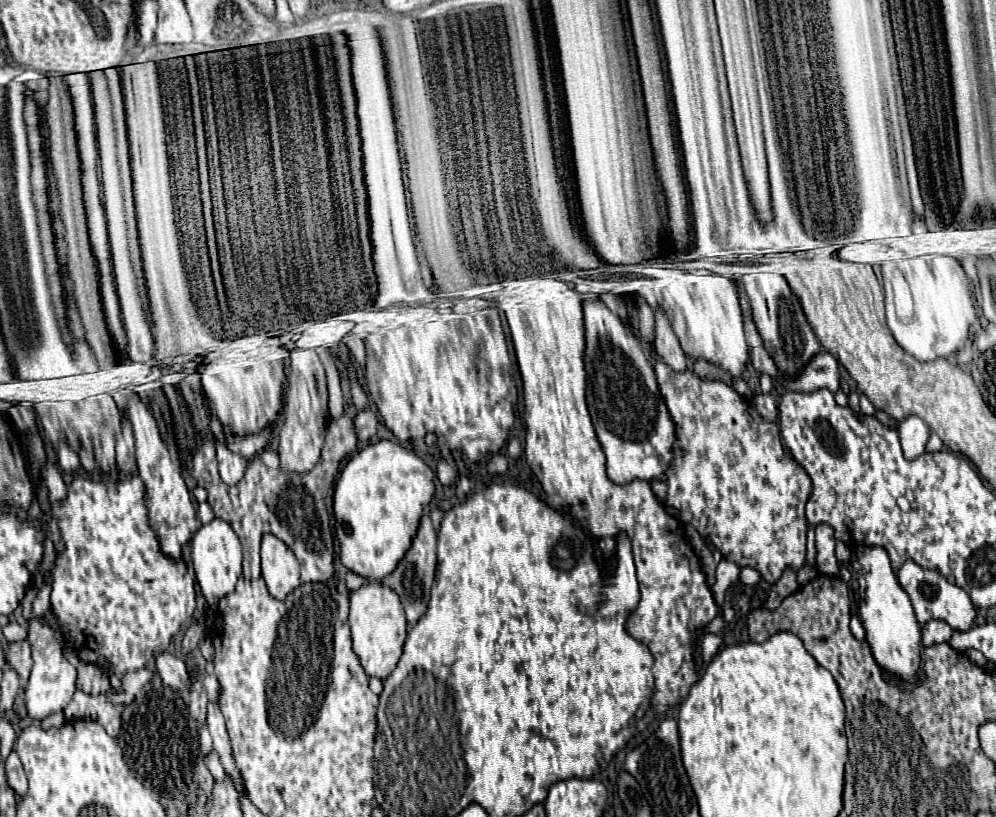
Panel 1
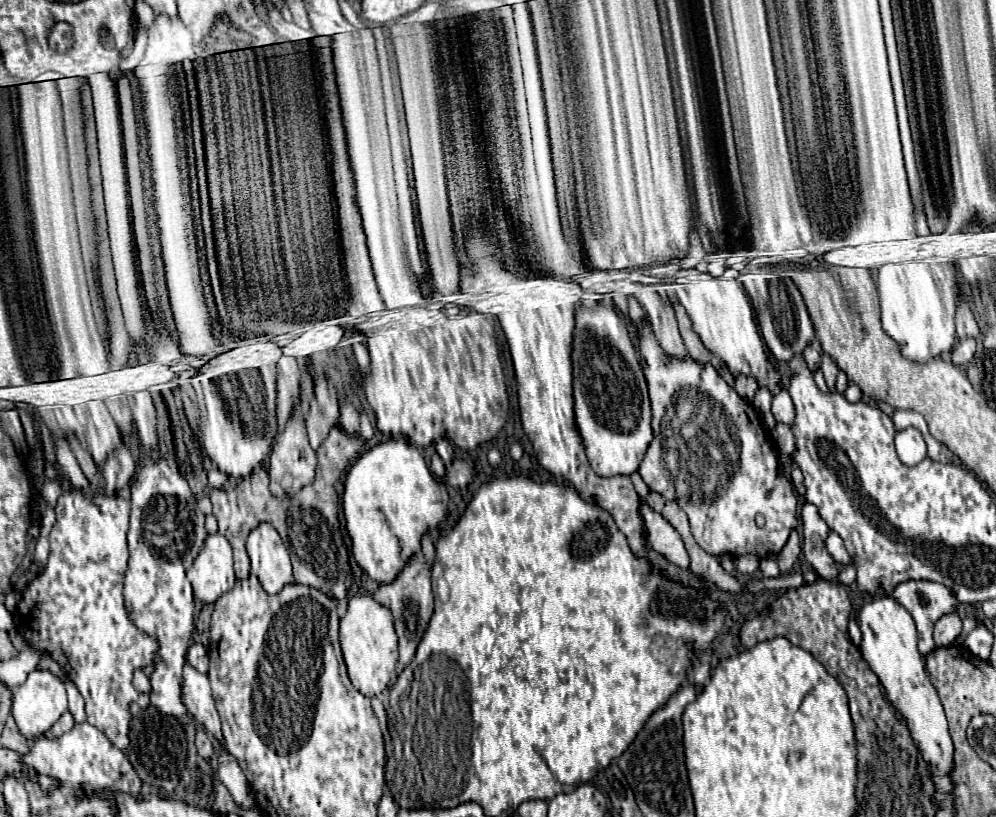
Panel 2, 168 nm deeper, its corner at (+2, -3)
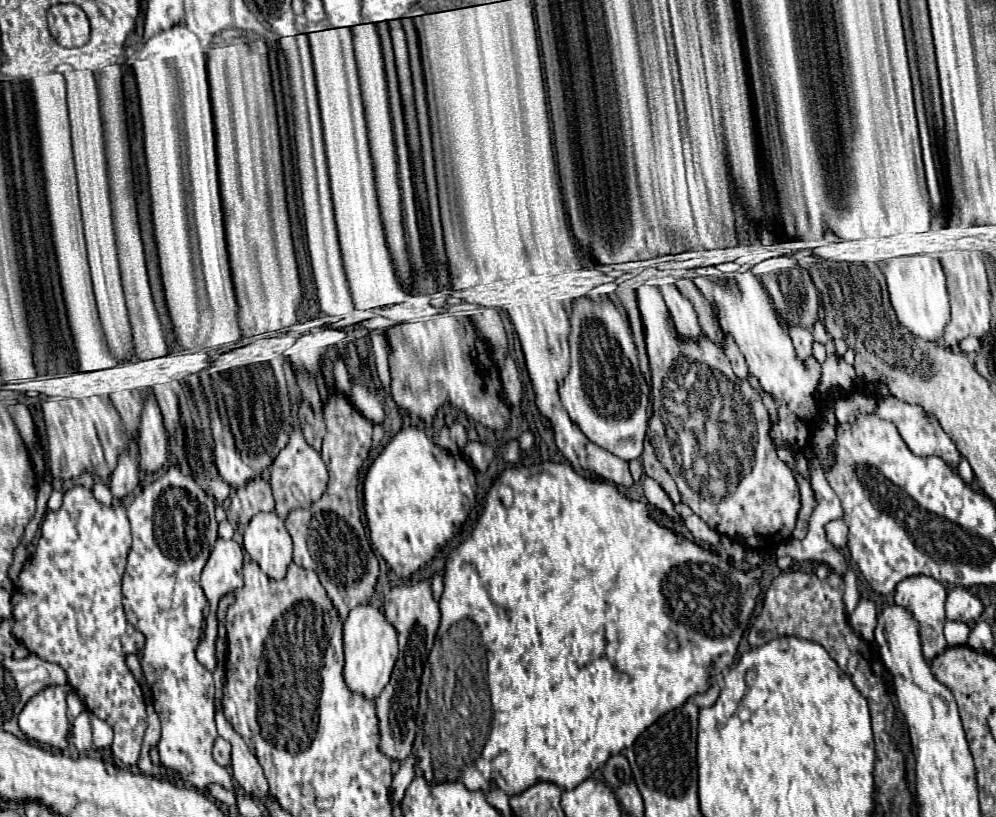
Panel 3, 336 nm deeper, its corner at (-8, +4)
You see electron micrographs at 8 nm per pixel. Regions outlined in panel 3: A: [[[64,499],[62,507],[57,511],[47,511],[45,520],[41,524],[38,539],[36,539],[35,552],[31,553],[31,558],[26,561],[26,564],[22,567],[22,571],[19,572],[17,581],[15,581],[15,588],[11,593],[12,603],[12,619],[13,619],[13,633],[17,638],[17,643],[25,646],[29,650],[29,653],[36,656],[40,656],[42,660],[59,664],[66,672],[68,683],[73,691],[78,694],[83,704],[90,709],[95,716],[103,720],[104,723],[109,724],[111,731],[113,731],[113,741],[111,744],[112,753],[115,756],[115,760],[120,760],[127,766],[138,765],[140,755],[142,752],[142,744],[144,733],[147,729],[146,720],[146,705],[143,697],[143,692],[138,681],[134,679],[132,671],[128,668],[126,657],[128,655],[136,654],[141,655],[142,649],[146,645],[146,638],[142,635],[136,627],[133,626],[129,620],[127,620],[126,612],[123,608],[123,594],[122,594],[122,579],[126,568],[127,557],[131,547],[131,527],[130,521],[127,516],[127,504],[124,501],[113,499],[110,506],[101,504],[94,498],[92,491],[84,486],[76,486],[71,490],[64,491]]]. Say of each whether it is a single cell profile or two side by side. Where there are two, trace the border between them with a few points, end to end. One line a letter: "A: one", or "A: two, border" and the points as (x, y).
A: one

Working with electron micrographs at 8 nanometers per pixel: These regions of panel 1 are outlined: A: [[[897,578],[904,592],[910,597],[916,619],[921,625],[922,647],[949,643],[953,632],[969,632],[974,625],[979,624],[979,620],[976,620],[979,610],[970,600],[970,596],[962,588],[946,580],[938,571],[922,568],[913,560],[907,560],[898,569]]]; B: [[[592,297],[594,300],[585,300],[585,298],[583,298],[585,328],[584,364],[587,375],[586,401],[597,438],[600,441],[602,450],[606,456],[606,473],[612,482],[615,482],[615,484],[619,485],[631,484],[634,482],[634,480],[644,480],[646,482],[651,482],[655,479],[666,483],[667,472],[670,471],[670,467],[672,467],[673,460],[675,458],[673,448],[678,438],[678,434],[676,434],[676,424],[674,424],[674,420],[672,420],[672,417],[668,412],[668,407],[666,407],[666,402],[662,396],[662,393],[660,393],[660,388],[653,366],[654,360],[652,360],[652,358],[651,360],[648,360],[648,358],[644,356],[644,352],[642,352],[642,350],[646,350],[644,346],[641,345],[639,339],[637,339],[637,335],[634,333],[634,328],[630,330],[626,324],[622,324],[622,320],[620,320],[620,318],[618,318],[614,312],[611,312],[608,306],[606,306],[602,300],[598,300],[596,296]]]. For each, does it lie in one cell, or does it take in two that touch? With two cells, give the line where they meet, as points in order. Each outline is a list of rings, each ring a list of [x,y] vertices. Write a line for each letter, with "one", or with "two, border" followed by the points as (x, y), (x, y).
A: two, border (920, 624), (932, 618), (942, 619), (955, 630)
B: one

